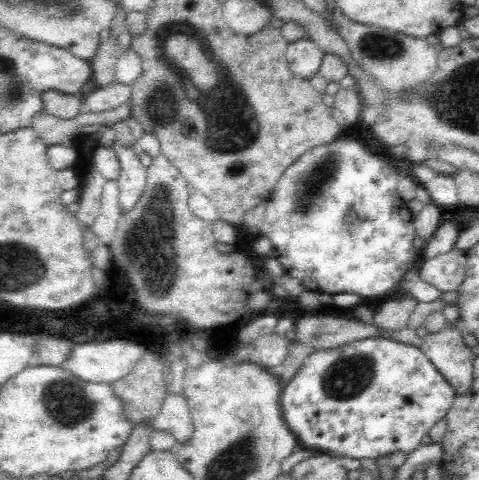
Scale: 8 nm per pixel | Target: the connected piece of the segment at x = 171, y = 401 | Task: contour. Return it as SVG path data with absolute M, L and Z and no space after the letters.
M167 390L159 414L150 419L149 423L156 430L172 434L177 444L183 445L185 440L189 440L193 430L186 398L182 394Z

